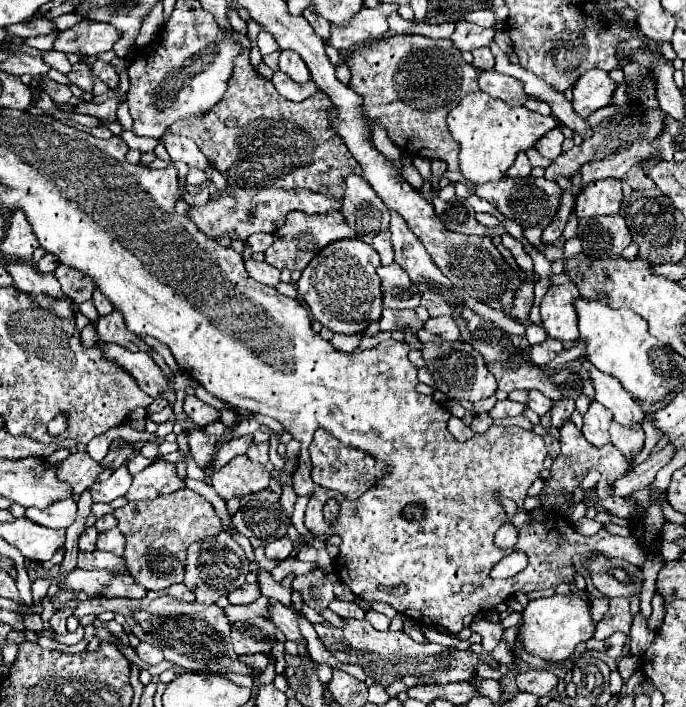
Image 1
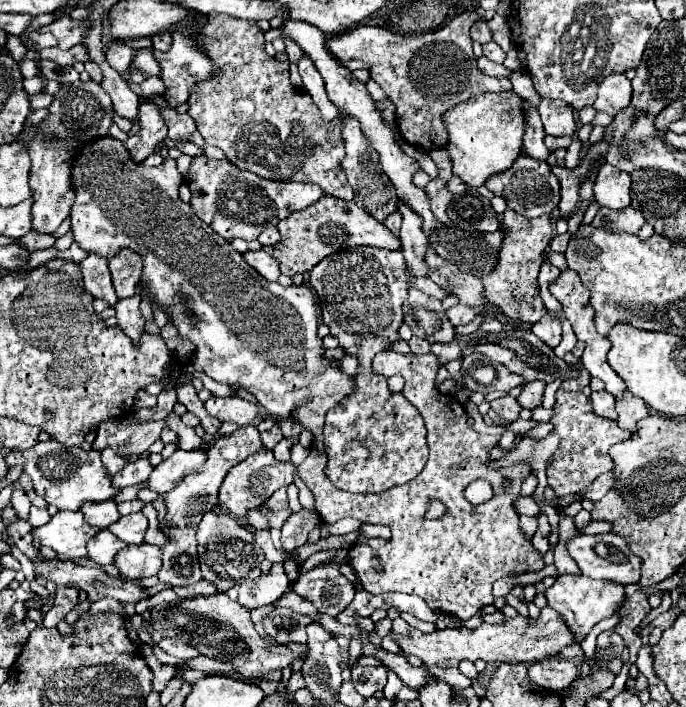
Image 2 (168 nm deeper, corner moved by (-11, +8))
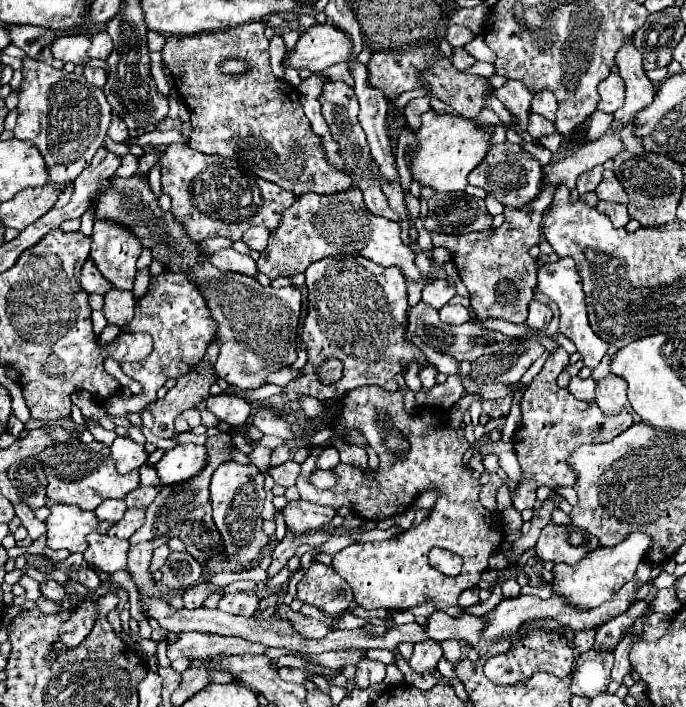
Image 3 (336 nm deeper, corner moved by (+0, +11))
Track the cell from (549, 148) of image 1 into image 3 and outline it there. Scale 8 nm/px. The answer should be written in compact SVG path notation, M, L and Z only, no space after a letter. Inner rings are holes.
M540 90L534 94L534 100L532 100L532 114L538 114L538 116L544 116L546 120L554 122L556 120L556 98L552 92L548 90Z

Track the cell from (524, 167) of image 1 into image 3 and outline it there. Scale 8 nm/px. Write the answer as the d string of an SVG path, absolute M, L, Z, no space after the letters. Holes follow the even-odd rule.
M508 80L502 88L496 90L496 98L516 118L516 126L522 132L526 132L526 128L528 128L528 116L530 116L532 94L524 88L524 84L518 84L518 80Z

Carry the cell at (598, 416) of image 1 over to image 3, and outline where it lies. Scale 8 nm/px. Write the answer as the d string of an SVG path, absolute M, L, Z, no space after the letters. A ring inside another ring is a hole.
M574 376L568 384L568 390L578 398L578 400L584 400L584 402L592 402L594 400L594 388L596 388L596 382L586 378L586 380L580 380L578 376Z

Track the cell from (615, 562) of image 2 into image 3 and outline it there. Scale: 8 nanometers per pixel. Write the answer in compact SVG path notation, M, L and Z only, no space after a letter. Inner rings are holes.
M558 524L544 526L536 542L538 558L552 560L552 562L564 562L564 564L578 564L580 560L584 560L588 552L594 552L596 548L600 548L600 542L596 540L596 536L588 532L582 532L586 538L582 546L572 546L568 542L572 532L574 532L574 526L558 526Z

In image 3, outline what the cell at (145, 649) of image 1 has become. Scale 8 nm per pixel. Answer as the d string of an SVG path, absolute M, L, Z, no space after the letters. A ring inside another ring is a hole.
M182 632L174 642L168 642L168 658L200 658L206 660L208 656L244 656L244 654L264 654L266 646L254 644L242 638L228 638L216 634L202 634L202 632Z

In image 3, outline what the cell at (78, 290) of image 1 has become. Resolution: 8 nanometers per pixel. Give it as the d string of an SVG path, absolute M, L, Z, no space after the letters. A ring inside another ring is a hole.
M88 258L82 266L82 272L80 272L80 284L82 288L88 292L88 294L106 294L112 284L108 284L108 280L104 280L104 276L100 274L100 270L96 268L96 264L92 264L92 260Z

